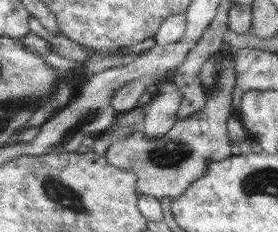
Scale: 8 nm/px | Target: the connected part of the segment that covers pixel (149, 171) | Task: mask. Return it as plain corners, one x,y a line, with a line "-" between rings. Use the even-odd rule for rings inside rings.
224,47
217,54
220,64
217,68
216,87
206,90
206,105
184,120
174,122
162,138
156,140
146,138
144,132
132,132
126,140
118,144
110,144
106,152
106,160
116,168
132,172
138,177
136,190
139,193
163,198
178,198
184,190
204,176
210,162
220,162
232,156
232,144
228,139
228,120
237,116
233,108
234,86
236,86
236,59
239,50

